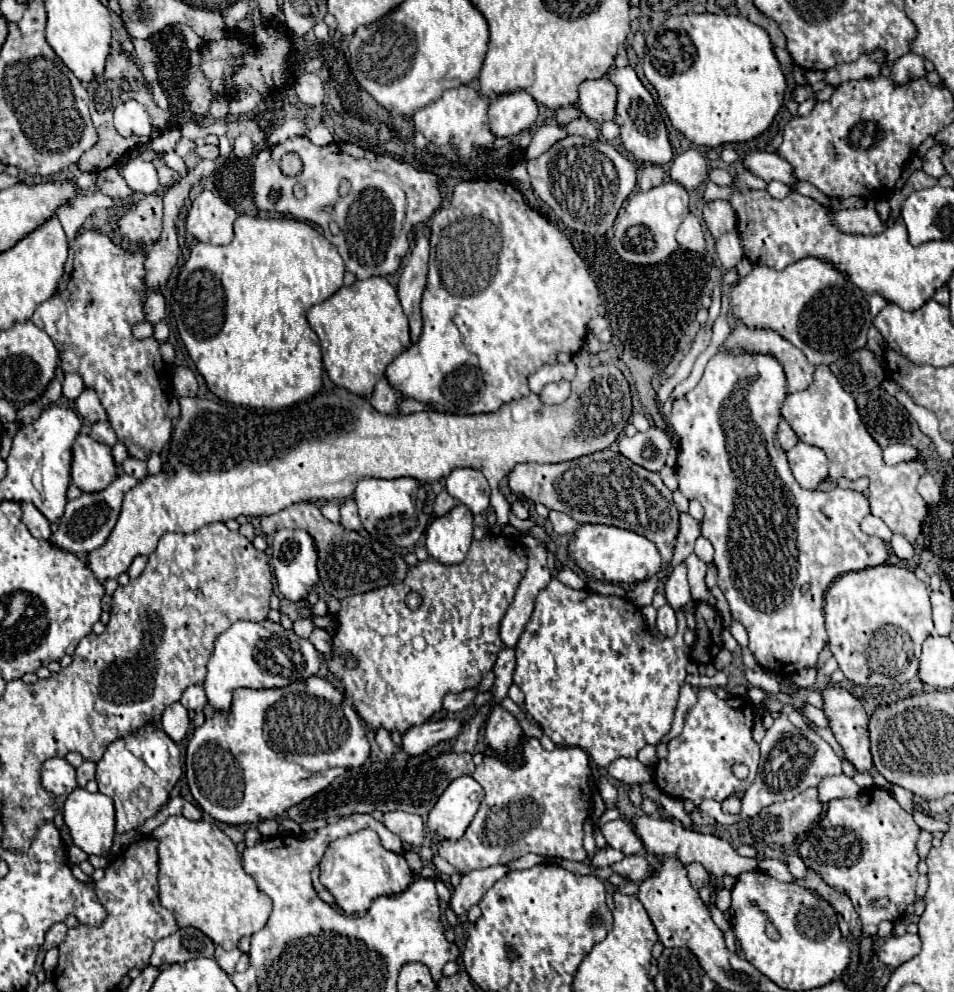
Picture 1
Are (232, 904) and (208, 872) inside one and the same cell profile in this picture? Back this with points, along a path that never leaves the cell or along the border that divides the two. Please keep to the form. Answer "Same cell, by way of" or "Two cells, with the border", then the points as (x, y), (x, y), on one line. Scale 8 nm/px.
Same cell, by way of (214, 893)

